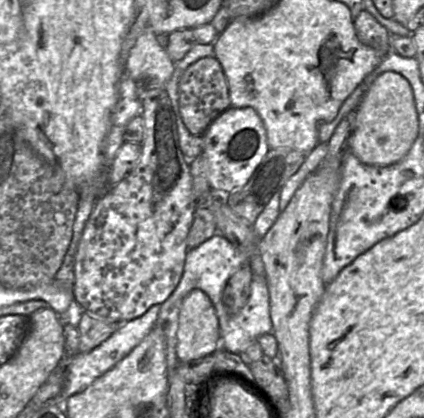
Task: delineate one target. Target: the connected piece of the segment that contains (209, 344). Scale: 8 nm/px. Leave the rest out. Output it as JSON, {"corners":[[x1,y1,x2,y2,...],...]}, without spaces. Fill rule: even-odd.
{"corners":[[201,290,190,291,183,299,179,313,176,355,179,362,190,362,215,352,220,346,220,327,214,305]]}

